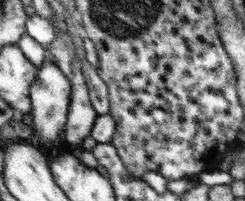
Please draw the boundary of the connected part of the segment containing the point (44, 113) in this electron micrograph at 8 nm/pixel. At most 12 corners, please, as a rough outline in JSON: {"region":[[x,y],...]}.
{"region":[[44,60],[30,86],[32,130],[52,146],[62,137],[72,89]]}

